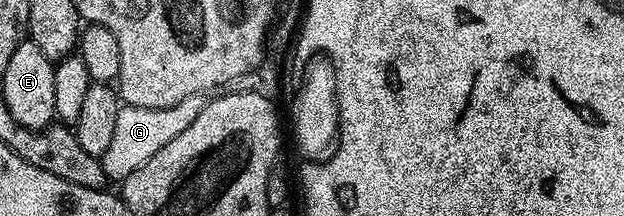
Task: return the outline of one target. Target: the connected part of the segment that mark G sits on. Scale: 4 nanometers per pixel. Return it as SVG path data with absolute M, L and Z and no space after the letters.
M210 93L194 94L185 96L177 104L169 108L137 108L136 106L120 105L117 112L117 125L113 127L113 140L109 143L109 148L105 150L102 156L103 171L105 176L115 184L122 184L141 164L149 164L173 136L181 136L201 112L211 103L212 95Z

